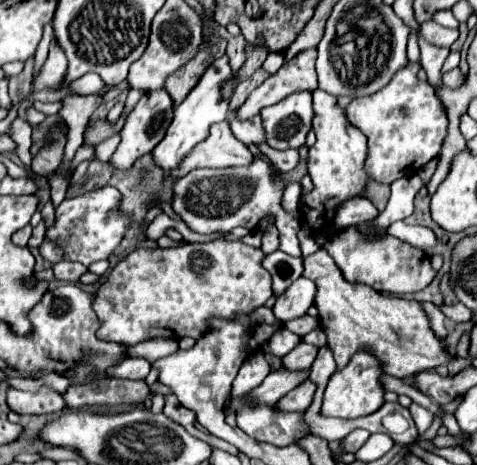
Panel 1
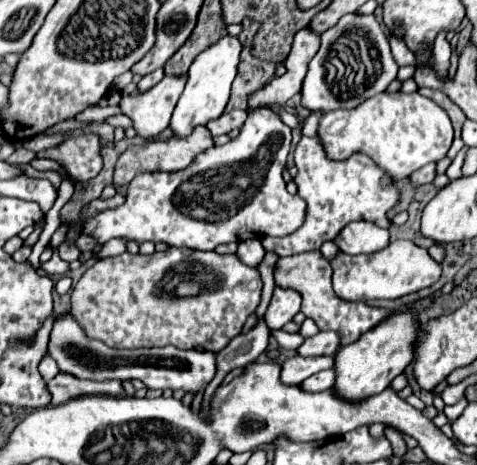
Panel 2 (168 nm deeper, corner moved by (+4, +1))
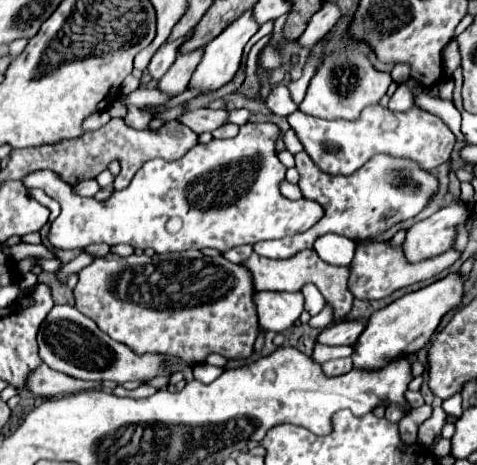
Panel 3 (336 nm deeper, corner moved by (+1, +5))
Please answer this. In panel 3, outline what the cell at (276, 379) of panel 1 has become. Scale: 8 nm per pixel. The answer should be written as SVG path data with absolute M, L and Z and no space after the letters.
M315 344L315 350L311 354L313 362L323 364L335 358L347 358L353 354L353 346L323 346L323 344Z

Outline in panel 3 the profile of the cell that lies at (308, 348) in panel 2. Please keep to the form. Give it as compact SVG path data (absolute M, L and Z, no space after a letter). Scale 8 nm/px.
M347 320L347 322L331 324L319 332L317 342L327 344L327 346L347 346L347 344L351 346L357 342L363 328L365 328L363 320Z

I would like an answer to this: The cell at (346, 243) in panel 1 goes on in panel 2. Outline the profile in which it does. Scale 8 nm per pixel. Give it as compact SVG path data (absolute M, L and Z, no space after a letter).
M396 240L372 254L348 256L340 252L338 258L332 262L332 270L334 270L334 292L342 300L368 302L368 300L394 300L404 294L432 286L442 274L442 264L434 262L426 250L418 250L414 242Z

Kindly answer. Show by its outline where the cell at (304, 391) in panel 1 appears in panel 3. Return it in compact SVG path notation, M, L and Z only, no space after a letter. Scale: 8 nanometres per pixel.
M339 358L339 360L331 360L323 364L323 372L327 376L341 376L341 374L347 374L351 368L353 368L351 358L343 358L343 360Z

